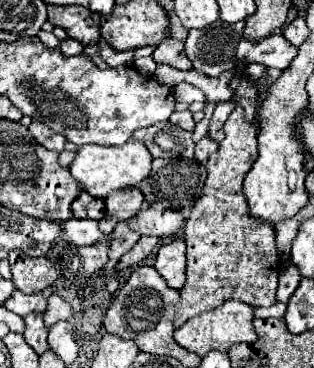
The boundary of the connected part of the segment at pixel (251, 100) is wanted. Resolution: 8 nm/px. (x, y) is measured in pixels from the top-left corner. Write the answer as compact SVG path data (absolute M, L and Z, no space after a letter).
M240 61L234 69L234 79L230 83L236 99L236 107L230 113L228 121L224 123L224 141L220 141L218 151L210 155L206 169L208 169L208 179L202 189L202 197L194 203L190 217L186 221L186 231L184 231L184 241L188 245L186 253L186 285L180 289L180 301L178 301L178 311L174 317L174 325L180 327L186 319L220 307L228 299L238 299L244 301L250 307L264 307L272 305L276 301L276 287L278 287L278 277L280 274L280 263L278 251L276 251L276 229L268 227L268 223L256 223L252 215L248 215L248 203L244 199L244 175L246 171L252 169L252 163L258 159L256 151L256 107L258 107L258 83L252 81L246 75L246 63Z

